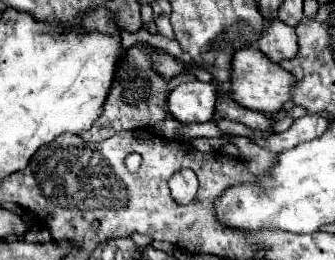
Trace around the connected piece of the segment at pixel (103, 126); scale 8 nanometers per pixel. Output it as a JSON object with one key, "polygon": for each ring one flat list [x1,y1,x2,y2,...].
{"polygon":[[134,45,128,49,128,57,116,69,114,85,106,99,102,117,94,123,90,131,83,131,79,135,84,141,102,141,120,133,120,129,142,129,144,125,154,125,166,119,166,111,162,109,164,105,166,105,166,79,162,79,152,69,148,49,144,49,142,45]]}

